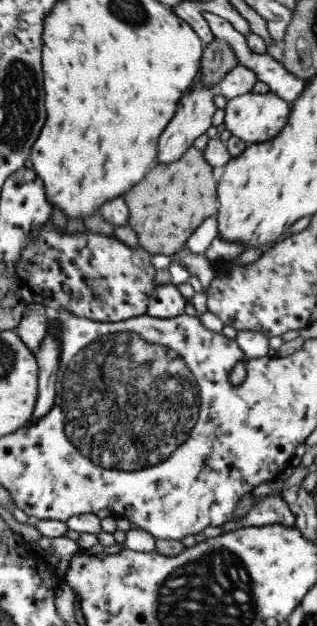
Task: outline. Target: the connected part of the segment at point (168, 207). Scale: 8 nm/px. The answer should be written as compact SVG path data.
M192 146L185 150L177 161L169 165L157 165L153 167L145 179L141 179L135 187L129 189L129 193L123 195L127 209L129 209L129 225L137 237L137 243L150 254L161 253L161 255L171 255L184 247L185 240L193 233L193 229L209 215L215 215L217 209L216 184L213 180L212 168L204 160L202 151Z

